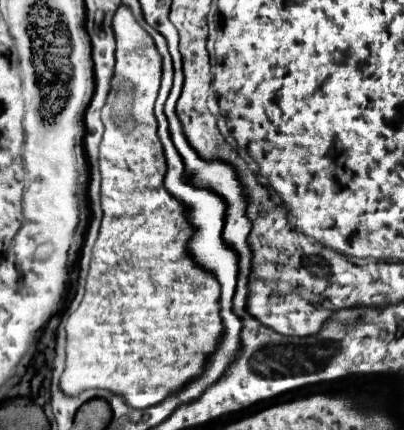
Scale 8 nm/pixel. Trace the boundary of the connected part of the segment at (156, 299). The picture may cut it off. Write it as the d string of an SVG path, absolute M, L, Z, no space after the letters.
M121 6L113 18L113 32L117 38L117 64L109 98L101 110L105 124L99 148L103 222L93 246L83 302L65 326L67 368L61 376L61 390L65 394L77 394L89 388L105 388L121 394L129 406L143 410L159 404L187 380L201 374L203 362L215 352L223 326L219 318L219 284L187 256L185 244L191 236L191 226L185 220L183 206L163 188L165 156L153 116L161 82L161 56L151 36L135 22L125 6Z

